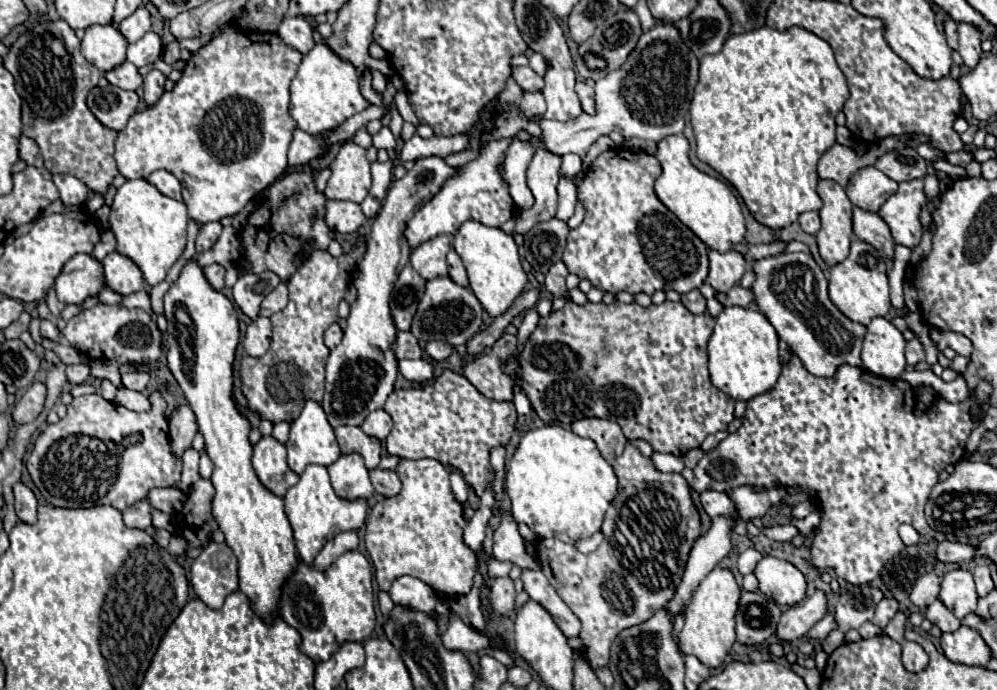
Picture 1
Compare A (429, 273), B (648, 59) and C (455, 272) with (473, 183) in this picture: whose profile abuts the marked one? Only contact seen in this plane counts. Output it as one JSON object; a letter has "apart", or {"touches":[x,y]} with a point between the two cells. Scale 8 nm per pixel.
{"A":{"touches":[432,237]},"B":{"touches":[504,180]},"C":"apart"}

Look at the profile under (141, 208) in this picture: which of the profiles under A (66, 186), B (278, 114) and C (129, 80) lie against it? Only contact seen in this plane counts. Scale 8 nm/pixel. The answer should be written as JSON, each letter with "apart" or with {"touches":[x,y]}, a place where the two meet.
{"A":"apart","B":{"touches":[186,209]},"C":"apart"}

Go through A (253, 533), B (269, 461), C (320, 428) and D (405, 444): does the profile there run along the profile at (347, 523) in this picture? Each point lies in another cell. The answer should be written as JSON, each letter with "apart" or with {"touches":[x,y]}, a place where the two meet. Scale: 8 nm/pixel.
{"A":{"touches":[290,527]},"B":{"touches":[292,486]},"C":{"touches":[313,463]},"D":"apart"}

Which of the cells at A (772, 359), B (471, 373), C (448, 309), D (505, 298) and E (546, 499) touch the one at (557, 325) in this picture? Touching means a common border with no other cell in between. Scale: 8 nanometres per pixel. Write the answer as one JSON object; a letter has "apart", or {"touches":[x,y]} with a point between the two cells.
{"A":{"touches":[708,368]},"B":{"touches":[507,371]},"C":"apart","D":"apart","E":{"touches":[557,424]}}

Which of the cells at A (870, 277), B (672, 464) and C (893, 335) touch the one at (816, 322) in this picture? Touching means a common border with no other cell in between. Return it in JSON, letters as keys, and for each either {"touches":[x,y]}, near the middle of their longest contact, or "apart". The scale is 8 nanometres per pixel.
{"A":{"touches":[838,307]},"B":"apart","C":{"touches":[862,346]}}

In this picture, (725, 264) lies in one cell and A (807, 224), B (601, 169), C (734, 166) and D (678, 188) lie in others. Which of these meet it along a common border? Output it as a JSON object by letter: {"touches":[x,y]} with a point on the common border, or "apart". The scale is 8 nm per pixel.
{"A":"apart","B":{"touches":[708,264]},"C":"apart","D":{"touches":[719,251]}}

